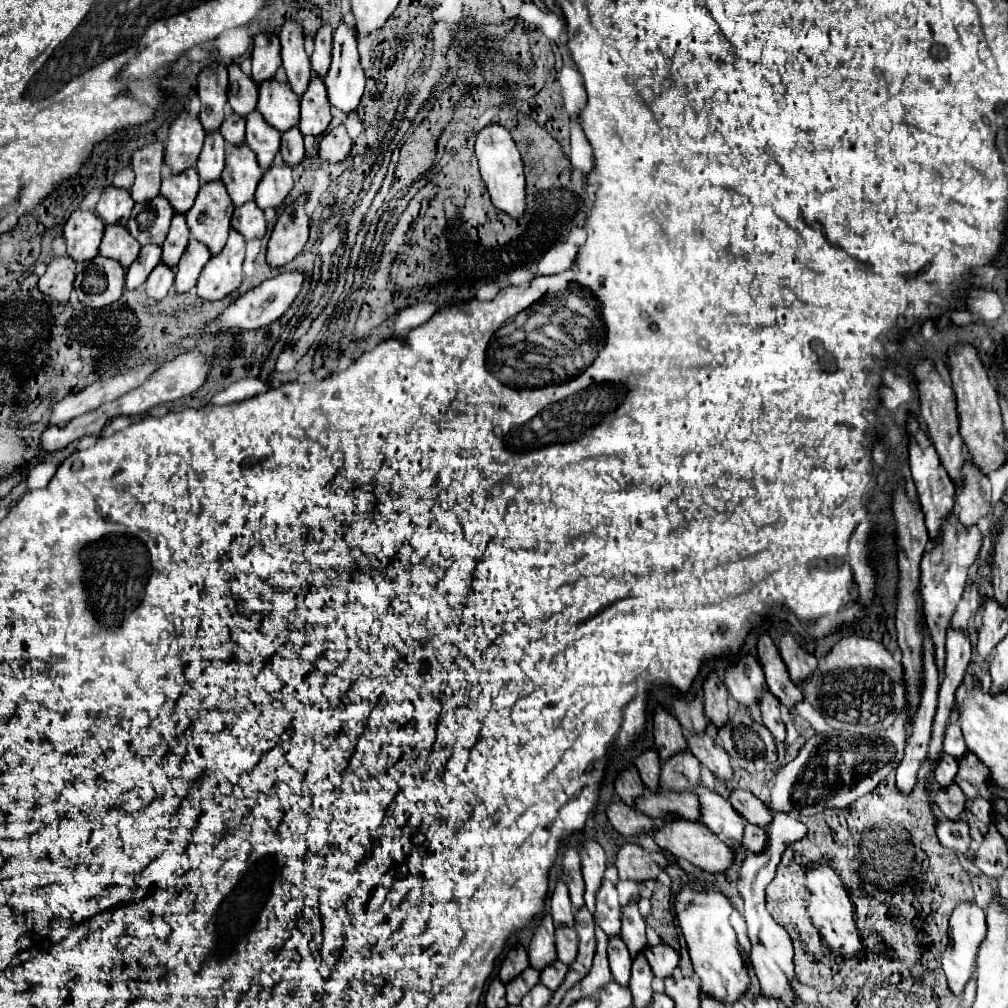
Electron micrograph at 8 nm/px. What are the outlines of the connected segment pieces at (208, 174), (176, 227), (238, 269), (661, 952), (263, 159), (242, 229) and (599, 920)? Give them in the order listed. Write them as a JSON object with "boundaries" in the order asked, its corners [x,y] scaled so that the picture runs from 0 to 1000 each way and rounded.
{"boundaries":[[[[216,130],[204,134],[202,148],[194,162],[194,170],[200,182],[218,178],[218,172],[222,168],[222,152],[224,152],[224,144],[220,140],[220,134]]],[[[173,213],[171,223],[169,223],[169,231],[161,243],[161,261],[167,261],[167,265],[175,265],[187,239],[188,239],[188,231],[187,231],[183,213]]],[[[228,229],[226,241],[218,253],[210,255],[196,275],[196,293],[204,299],[218,299],[240,281],[240,259],[244,241],[234,229]]],[[[657,936],[653,939],[643,939],[643,943],[639,943],[639,947],[647,959],[649,969],[653,969],[653,971],[667,969],[669,961],[673,959],[673,953],[675,953],[675,947],[661,936]]],[[[250,110],[244,116],[244,144],[252,150],[256,164],[264,170],[270,166],[272,156],[278,150],[278,132]]],[[[246,199],[246,201],[242,201],[240,205],[234,205],[234,207],[232,207],[230,227],[234,227],[244,239],[260,237],[260,235],[264,233],[262,211],[254,205],[252,199]]],[[[599,874],[593,888],[591,888],[591,918],[603,928],[603,930],[615,930],[615,894],[611,880],[605,874]]]]}

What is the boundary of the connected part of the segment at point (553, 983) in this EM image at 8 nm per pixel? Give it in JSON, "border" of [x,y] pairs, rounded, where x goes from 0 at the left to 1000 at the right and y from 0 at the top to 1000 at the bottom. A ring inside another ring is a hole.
{"border":[[[550,953],[536,965],[536,975],[540,975],[546,983],[552,983],[552,979],[556,979],[556,975],[560,973],[562,963],[563,963],[563,959],[560,955]]]}

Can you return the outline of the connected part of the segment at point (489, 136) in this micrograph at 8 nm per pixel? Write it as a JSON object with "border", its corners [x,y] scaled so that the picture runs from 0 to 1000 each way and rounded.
{"border":[[[484,124],[478,130],[474,130],[472,138],[472,158],[476,164],[478,178],[484,186],[484,191],[488,195],[488,201],[502,209],[508,215],[516,215],[522,205],[522,189],[520,189],[520,164],[518,156],[512,148],[512,142],[508,140],[506,132],[496,124]]]}

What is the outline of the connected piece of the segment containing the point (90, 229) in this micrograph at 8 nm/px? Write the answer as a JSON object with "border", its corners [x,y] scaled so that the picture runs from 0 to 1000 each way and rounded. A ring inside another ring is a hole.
{"border":[[[73,209],[63,223],[63,237],[67,253],[75,261],[87,261],[97,253],[97,243],[101,239],[103,219],[91,209]]]}

